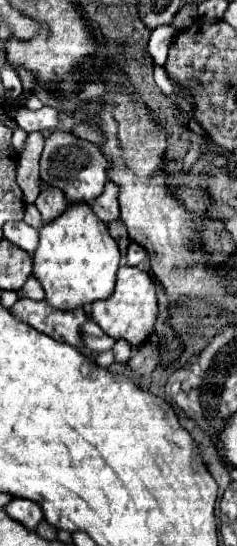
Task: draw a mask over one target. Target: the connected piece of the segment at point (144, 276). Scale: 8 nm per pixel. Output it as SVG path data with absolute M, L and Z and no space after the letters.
M121 266L117 272L117 288L109 300L99 300L91 304L93 320L115 340L127 340L133 348L139 348L155 332L157 318L157 294L153 280L147 272L135 266Z

